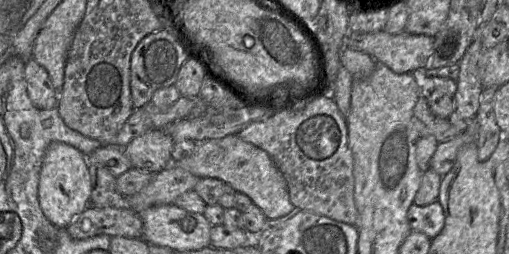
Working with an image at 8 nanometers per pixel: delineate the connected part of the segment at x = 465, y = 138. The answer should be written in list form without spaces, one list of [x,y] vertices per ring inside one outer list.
[[[474,117],[463,133],[449,140],[438,142],[436,150],[429,161],[429,168],[443,177],[453,167],[459,149],[470,142],[476,142],[476,138],[477,123]]]

